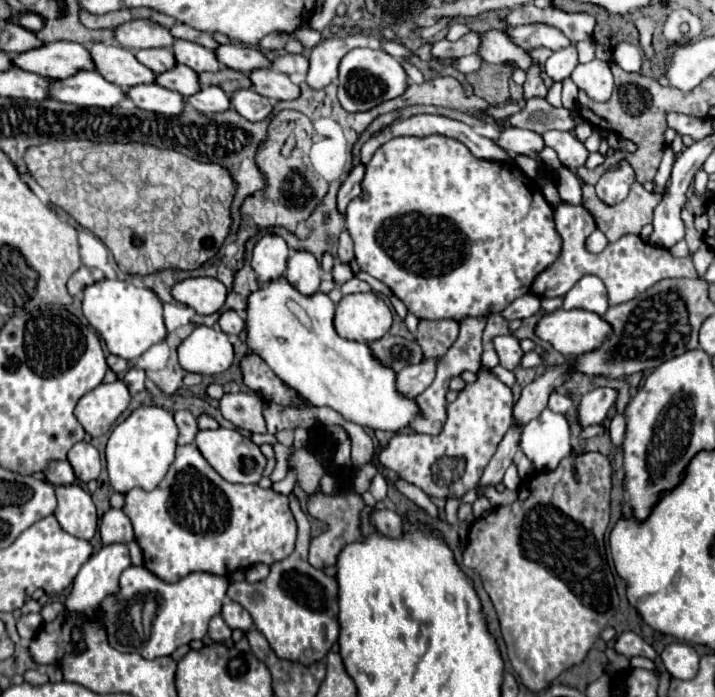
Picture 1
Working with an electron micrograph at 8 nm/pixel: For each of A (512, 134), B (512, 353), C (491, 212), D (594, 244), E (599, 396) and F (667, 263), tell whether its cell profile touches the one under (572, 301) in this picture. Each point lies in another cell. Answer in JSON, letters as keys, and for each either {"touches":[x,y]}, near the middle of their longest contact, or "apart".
{"A":"apart","B":"apart","C":"apart","D":"apart","E":"apart","F":{"touches":[595,276]}}

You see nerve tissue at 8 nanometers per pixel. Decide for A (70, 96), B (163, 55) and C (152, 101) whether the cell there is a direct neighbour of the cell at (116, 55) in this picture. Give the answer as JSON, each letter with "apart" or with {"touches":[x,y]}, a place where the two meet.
{"A":{"touches":[109,81]},"B":{"touches":[144,64]},"C":{"touches":[141,84]}}

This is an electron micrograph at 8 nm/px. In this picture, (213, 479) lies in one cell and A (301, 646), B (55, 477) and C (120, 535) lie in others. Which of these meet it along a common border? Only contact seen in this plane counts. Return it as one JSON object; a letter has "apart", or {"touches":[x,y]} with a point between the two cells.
{"A":{"touches":[296,533]},"B":"apart","C":{"touches":[130,521]}}

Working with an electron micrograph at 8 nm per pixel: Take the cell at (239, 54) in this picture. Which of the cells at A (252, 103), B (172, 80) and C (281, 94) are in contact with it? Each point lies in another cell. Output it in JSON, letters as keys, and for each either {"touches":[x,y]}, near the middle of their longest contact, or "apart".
{"A":"apart","B":"apart","C":{"touches":[260,68]}}

